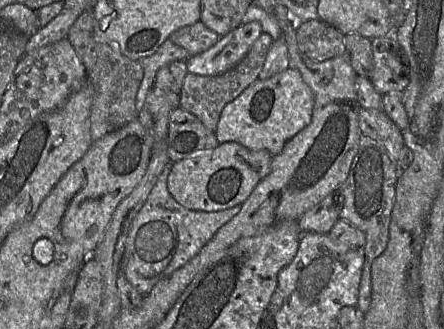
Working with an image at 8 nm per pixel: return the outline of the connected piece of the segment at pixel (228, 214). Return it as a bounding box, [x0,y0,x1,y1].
[121,163,241,293]

